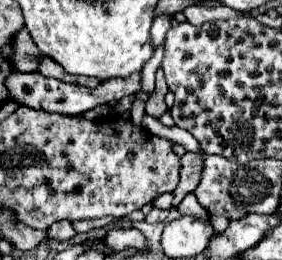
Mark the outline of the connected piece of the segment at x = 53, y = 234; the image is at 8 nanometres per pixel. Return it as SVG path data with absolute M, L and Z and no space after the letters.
M70 221L54 223L54 225L50 225L50 229L46 233L48 233L48 237L52 241L62 241L62 243L70 241L72 237L76 237L76 229L74 229L74 225Z

